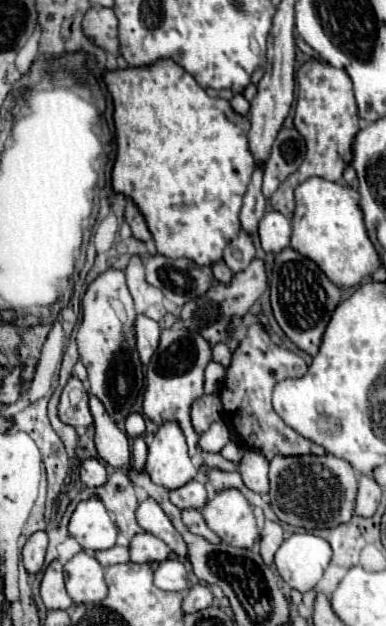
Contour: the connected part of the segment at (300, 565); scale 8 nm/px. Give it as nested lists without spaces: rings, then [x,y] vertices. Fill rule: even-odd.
[[[291,534],[275,554],[275,566],[285,584],[299,592],[315,588],[331,562],[331,546],[315,534]]]

